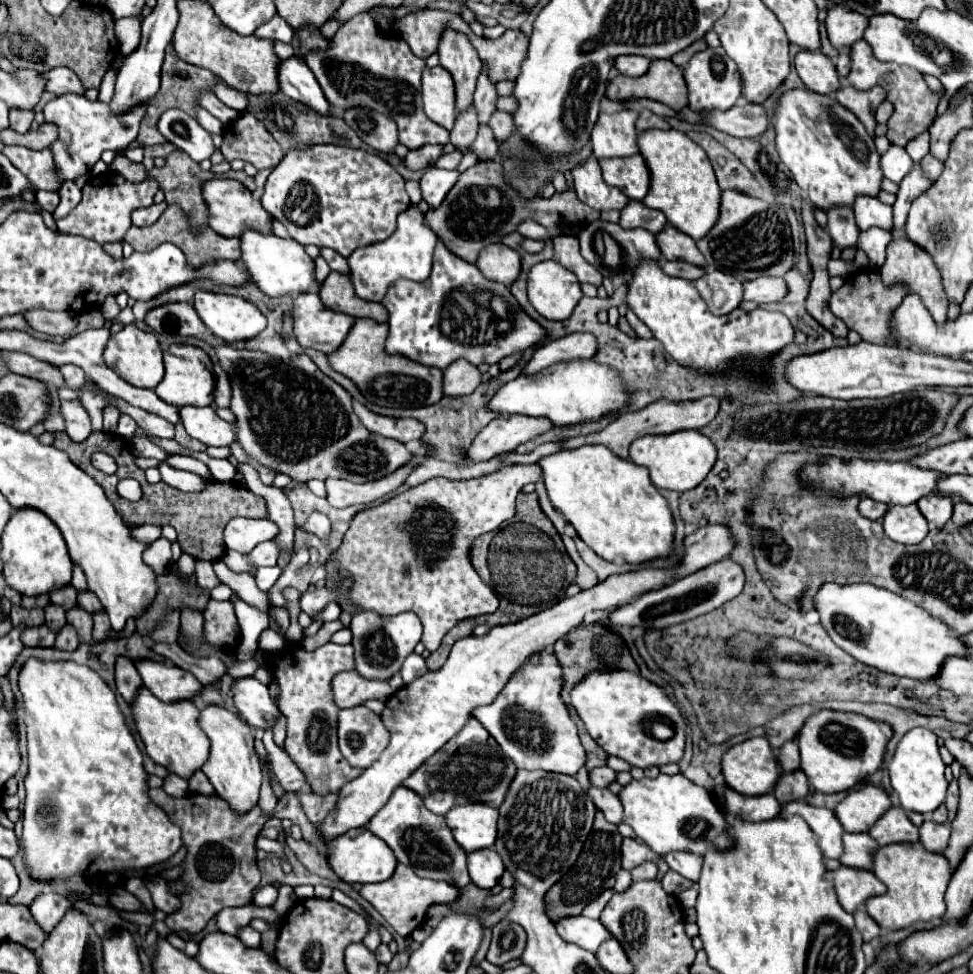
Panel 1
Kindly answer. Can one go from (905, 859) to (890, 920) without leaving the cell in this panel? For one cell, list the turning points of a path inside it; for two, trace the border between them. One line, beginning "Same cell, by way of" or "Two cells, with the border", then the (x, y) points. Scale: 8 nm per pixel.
Same cell, by way of (910, 886)

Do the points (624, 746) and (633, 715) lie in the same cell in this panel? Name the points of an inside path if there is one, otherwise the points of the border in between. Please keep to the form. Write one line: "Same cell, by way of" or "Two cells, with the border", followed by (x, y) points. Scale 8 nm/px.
Same cell, by way of (622, 729)

